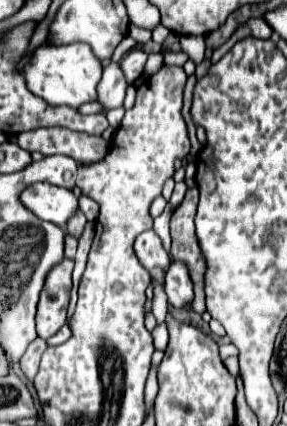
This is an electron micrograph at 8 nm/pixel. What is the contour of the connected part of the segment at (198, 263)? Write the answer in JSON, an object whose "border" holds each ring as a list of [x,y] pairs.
{"border":[[[197,186],[186,191],[184,201],[174,209],[170,219],[170,235],[172,235],[172,261],[182,261],[188,267],[190,279],[194,283],[194,303],[192,309],[200,315],[206,311],[204,303],[204,271],[206,261],[202,257],[202,251],[196,241],[194,233],[194,217],[196,217],[196,205],[199,201],[199,189]]]}

